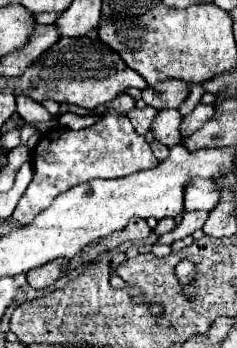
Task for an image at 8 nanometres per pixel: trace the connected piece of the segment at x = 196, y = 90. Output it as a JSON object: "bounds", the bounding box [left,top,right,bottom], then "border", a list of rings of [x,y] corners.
{"bounds":[179,83,203,115],"border":[[[195,83],[195,85],[191,85],[191,95],[187,97],[187,101],[180,105],[179,111],[181,111],[181,115],[189,115],[189,111],[193,111],[193,107],[201,101],[201,97],[203,97],[203,85],[199,85],[199,83]]]}

